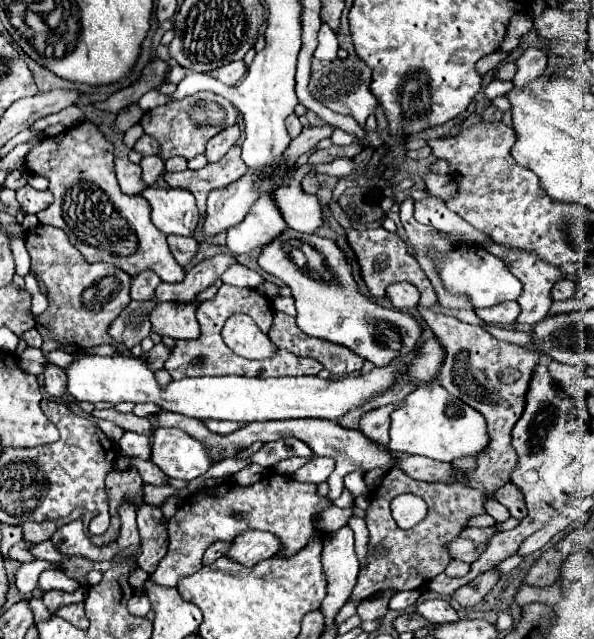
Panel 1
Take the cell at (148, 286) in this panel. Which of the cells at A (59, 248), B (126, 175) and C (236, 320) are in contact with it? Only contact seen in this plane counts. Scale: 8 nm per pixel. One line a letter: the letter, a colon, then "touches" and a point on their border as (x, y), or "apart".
A: touches (129, 288)
B: apart
C: apart

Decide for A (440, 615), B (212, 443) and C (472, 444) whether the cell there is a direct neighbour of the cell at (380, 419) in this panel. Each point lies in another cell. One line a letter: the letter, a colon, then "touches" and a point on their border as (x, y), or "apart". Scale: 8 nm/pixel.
A: apart
B: touches (370, 439)
C: touches (388, 426)

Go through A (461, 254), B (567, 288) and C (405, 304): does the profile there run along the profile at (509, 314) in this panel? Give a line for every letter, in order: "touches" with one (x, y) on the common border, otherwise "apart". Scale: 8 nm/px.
A: touches (496, 304)
B: apart
C: apart

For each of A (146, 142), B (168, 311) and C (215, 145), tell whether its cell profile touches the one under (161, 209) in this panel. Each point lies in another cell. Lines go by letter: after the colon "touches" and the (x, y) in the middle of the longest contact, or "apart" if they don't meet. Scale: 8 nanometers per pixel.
A: apart
B: apart
C: apart

